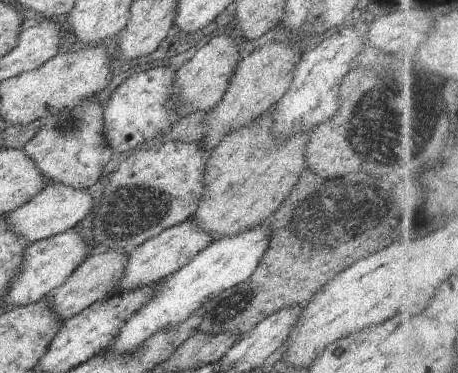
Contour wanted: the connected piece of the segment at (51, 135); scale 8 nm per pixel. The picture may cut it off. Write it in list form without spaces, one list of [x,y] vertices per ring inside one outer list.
[[[83,99],[75,107],[51,113],[45,124],[24,145],[24,151],[35,161],[39,171],[52,183],[67,183],[73,189],[86,189],[99,181],[108,167],[113,149],[103,135],[103,110],[106,101]]]

